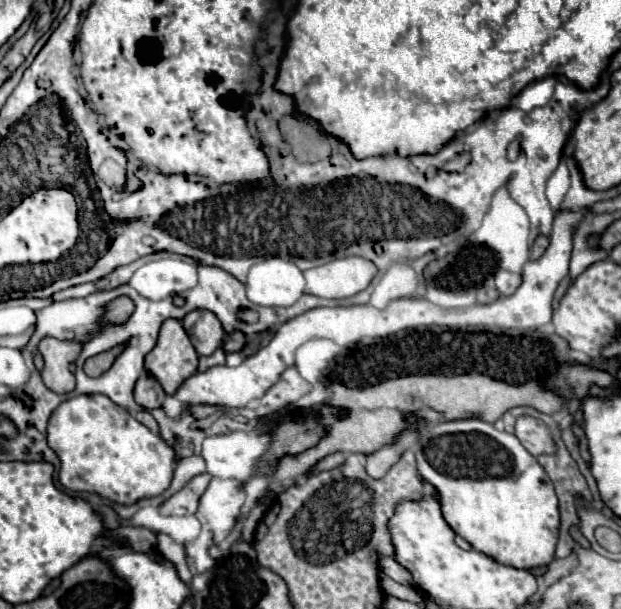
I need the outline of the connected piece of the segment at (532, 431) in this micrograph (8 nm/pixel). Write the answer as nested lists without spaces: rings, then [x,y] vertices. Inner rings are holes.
[[[520,416],[516,420],[514,434],[532,456],[556,452],[556,444],[552,440],[550,428],[542,420],[536,420],[532,416]]]

